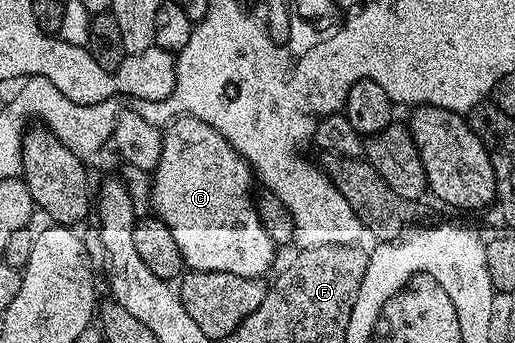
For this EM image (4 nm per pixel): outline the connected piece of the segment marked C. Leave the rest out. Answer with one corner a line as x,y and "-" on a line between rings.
182,115
171,125
162,131
162,148
160,149
160,161
154,166
152,178
150,180
150,206
153,214
160,221
164,221
164,225
168,225
168,230
172,232
172,237
176,241
177,247
182,254
183,264
191,271
211,271
212,273
236,273
236,277
252,277
253,279
263,278
267,273
266,270
274,263
274,254
276,248
272,240
268,237
268,233
264,233
264,225
258,216
258,208
256,206
255,196
250,195
250,179
252,183
252,172
250,164
242,158
242,154
234,148
224,137
220,137
220,133
216,133
216,129
212,129
212,125
208,125
204,121
200,121
191,115

